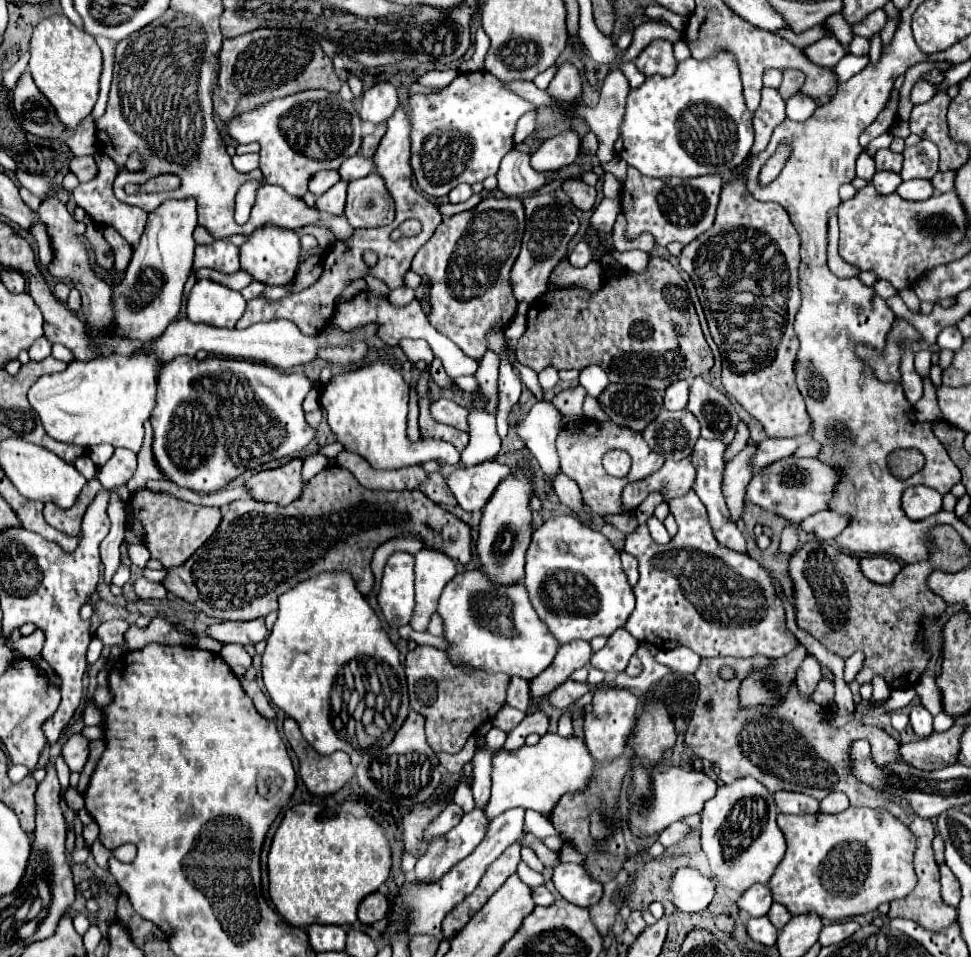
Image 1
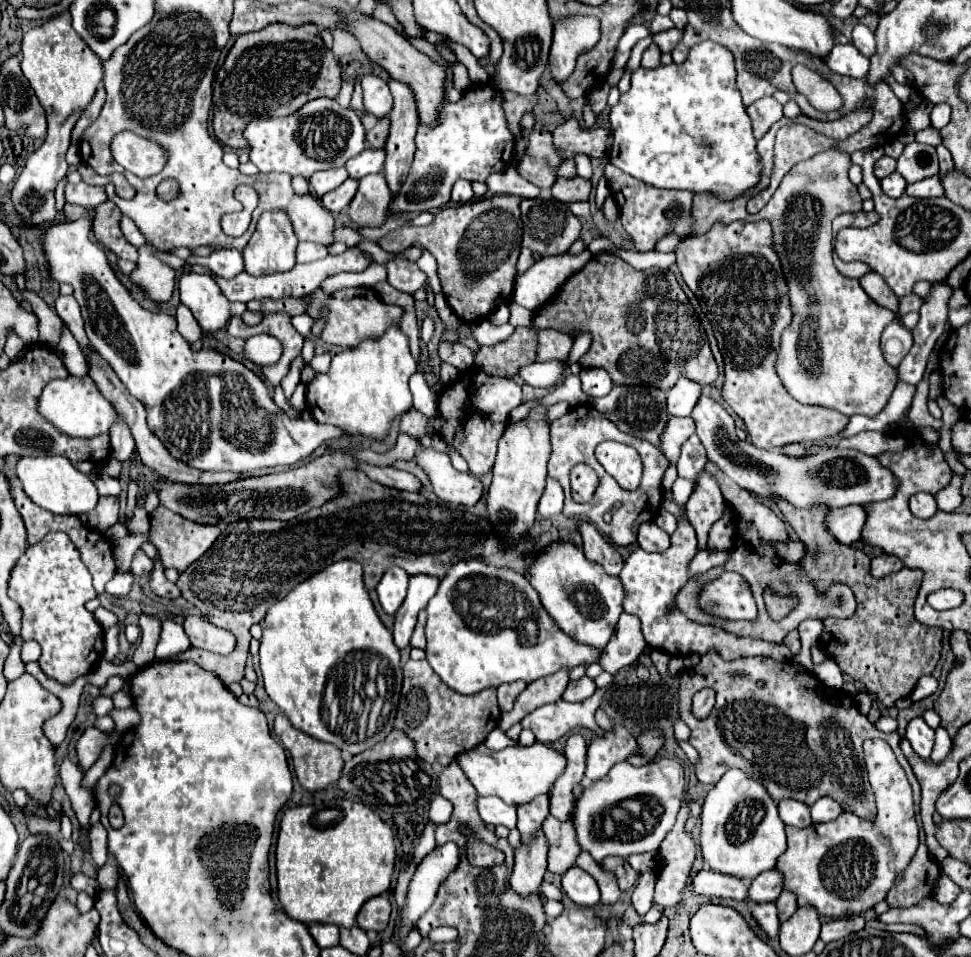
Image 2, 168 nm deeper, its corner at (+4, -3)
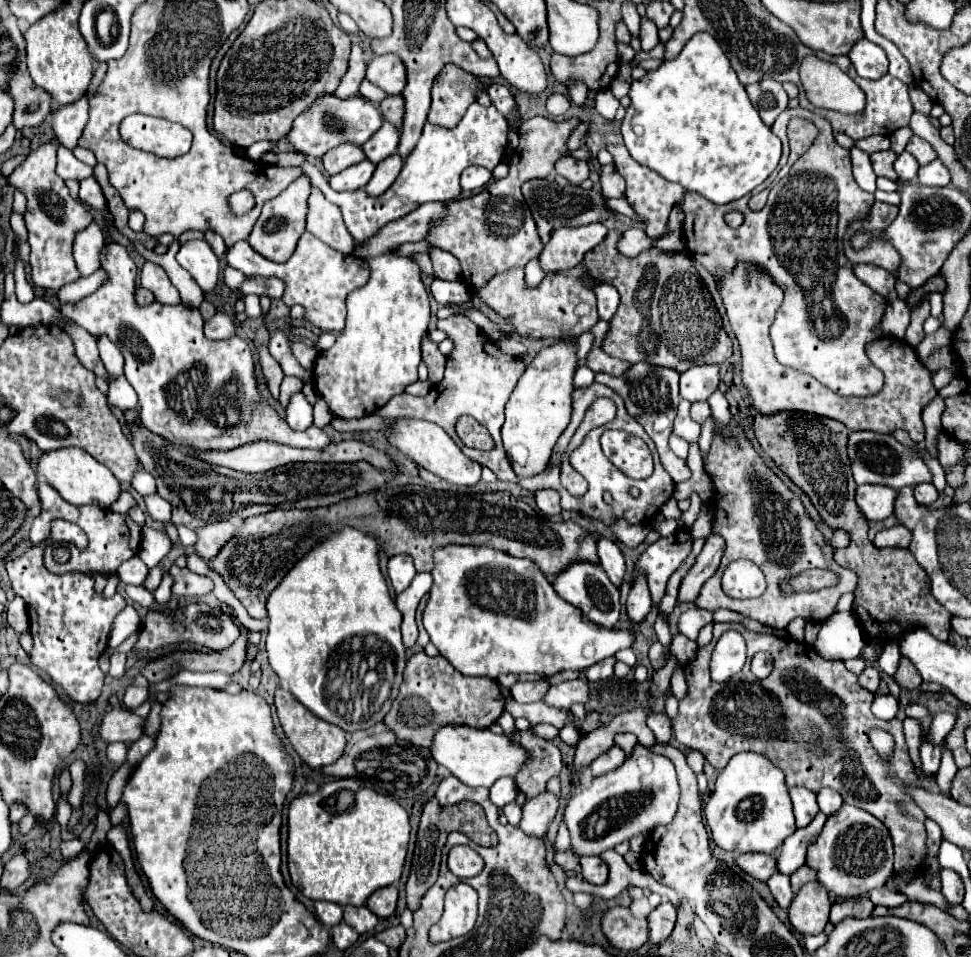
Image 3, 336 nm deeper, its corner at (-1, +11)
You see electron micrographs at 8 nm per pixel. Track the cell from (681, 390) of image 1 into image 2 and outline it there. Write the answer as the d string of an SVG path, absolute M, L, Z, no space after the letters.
M681 378L669 392L667 392L667 410L671 416L691 416L697 400L701 396L701 386L693 380Z

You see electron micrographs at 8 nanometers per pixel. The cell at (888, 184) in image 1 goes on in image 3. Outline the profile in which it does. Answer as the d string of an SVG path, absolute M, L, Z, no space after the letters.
M902 152L898 156L898 160L894 162L894 170L896 170L900 182L912 182L912 180L916 180L916 174L918 174L918 162L912 154Z

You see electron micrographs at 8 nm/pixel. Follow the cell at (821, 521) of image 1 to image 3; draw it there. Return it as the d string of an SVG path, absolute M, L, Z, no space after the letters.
M864 484L856 490L856 504L868 522L886 520L892 514L896 490L878 484Z

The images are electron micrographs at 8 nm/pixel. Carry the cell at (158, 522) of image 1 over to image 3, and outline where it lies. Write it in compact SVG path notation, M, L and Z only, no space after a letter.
M232 520L212 522L212 524L206 524L206 526L198 528L198 530L196 530L198 542L194 544L196 554L198 554L202 560L210 560L210 558L216 556L218 550L234 536L234 530L236 530L236 524L234 524Z

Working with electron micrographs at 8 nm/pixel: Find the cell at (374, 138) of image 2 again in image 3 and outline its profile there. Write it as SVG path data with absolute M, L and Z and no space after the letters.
M388 96L384 98L384 102L380 102L380 112L384 114L384 120L394 124L398 130L402 126L402 116L404 116L404 100L402 96Z

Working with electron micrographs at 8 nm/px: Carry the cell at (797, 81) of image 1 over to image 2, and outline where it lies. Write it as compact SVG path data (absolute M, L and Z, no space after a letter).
M796 65L793 68L793 84L797 92L803 94L809 104L819 112L841 110L843 106L843 98L833 84L805 66Z

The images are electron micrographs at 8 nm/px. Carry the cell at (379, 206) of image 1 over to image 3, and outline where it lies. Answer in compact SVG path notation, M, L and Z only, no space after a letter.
M392 154L386 160L382 160L380 164L376 164L376 170L374 170L370 182L366 184L368 196L384 194L392 186L392 182L396 180L400 168L402 168L402 158L398 154Z

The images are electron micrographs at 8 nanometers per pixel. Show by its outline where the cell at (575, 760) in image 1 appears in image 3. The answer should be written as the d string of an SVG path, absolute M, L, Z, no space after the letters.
M444 726L434 736L432 756L438 764L450 770L466 786L484 786L490 788L498 778L516 776L524 762L528 762L528 750L518 744L518 740L504 734L494 734L488 728L468 728L468 726Z

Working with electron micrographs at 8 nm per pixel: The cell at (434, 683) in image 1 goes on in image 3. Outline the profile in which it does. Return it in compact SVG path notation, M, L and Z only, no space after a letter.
M416 652L410 656L400 694L386 714L384 722L402 740L416 746L430 748L434 734L442 726L470 726L470 728L490 728L504 712L504 696L498 680L494 678L468 678L452 668L442 656L428 656L426 652Z

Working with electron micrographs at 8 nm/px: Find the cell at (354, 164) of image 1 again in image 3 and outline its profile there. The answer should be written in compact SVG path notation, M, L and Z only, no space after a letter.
M384 122L384 126L362 146L366 160L370 160L374 164L382 162L384 158L388 158L390 154L396 152L398 140L400 140L400 132L390 122Z

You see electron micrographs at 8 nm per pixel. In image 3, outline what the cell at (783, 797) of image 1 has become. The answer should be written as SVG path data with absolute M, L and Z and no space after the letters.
M790 788L790 798L794 804L794 816L796 816L796 826L804 828L812 822L812 818L818 812L816 804L816 794L810 792L808 788Z

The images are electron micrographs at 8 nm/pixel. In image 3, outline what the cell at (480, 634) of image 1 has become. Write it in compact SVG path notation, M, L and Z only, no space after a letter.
M444 546L440 550L436 550L434 554L436 558L436 566L432 570L432 576L434 576L434 584L432 584L432 590L430 590L430 600L428 600L428 606L422 614L422 620L424 620L424 628L426 632L430 634L430 640L432 644L438 648L438 652L452 664L456 666L456 670L460 670L460 674L464 676L490 676L490 678L498 678L500 674L524 674L524 672L530 672L530 674L540 674L540 676L552 676L556 672L562 672L562 670L586 670L588 666L608 658L608 656L614 656L618 650L622 648L630 648L632 640L634 640L634 630L608 630L604 626L598 626L594 624L592 620L584 618L584 614L576 608L576 606L570 606L566 600L562 600L552 584L548 582L548 578L538 570L538 566L526 558L514 558L506 552L500 552L500 550L494 550L494 548L484 548L484 546Z

